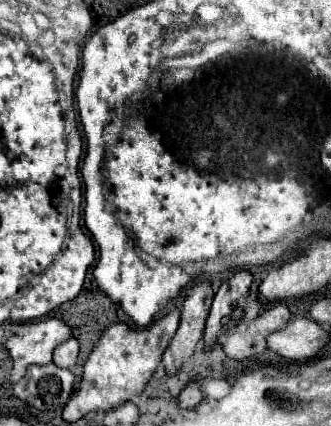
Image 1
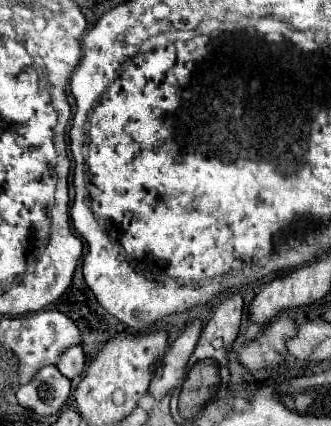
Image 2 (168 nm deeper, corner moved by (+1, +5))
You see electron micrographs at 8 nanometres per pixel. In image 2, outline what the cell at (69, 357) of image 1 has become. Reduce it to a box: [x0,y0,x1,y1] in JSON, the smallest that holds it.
[57,346,85,380]

